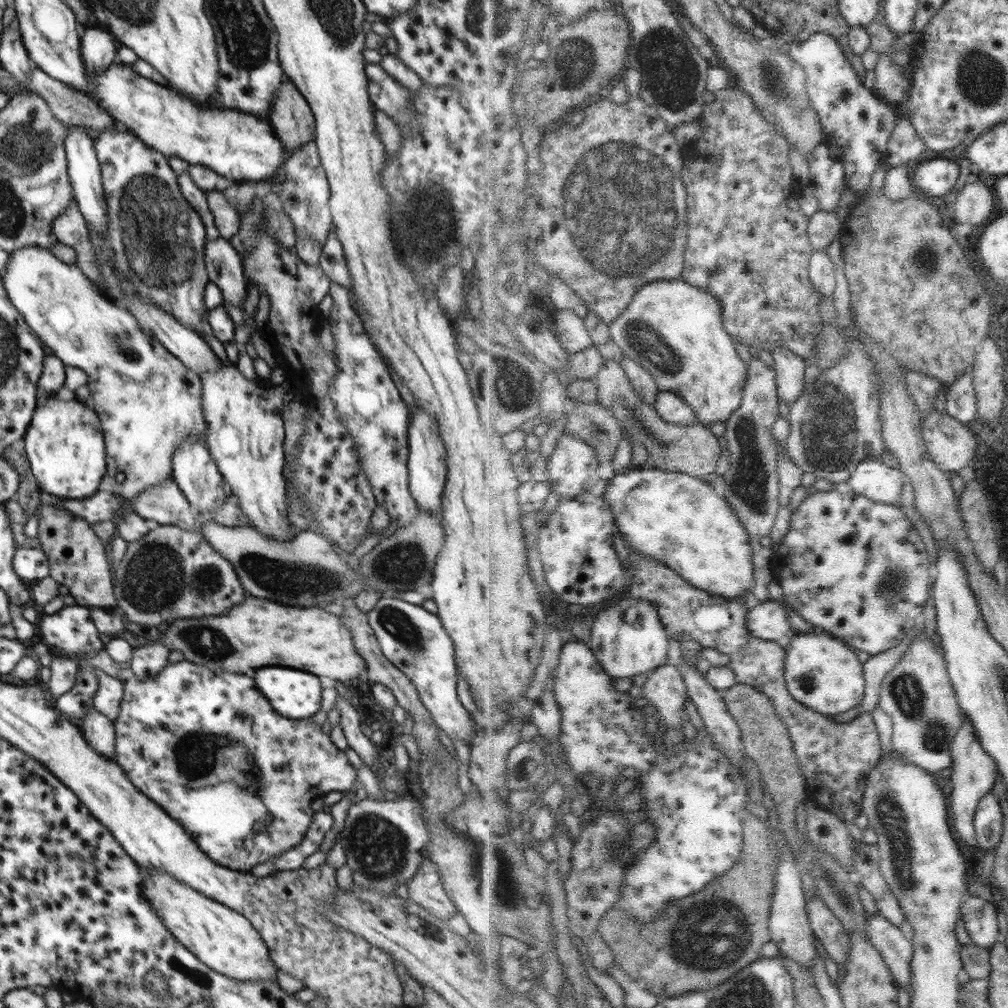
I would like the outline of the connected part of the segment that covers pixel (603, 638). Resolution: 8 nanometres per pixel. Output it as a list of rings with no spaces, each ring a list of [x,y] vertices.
[[[630,596],[598,612],[592,628],[590,645],[604,664],[604,668],[615,678],[634,678],[640,674],[651,674],[662,666],[670,652],[670,637],[660,608],[652,600]]]

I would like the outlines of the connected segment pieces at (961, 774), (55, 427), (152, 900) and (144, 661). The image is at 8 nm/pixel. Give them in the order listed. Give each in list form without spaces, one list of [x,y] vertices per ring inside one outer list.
[[[964,720],[958,734],[952,743],[952,794],[949,805],[952,808],[952,826],[956,828],[956,840],[962,840],[962,844],[974,848],[970,851],[978,851],[974,818],[978,810],[980,799],[990,793],[999,776],[998,768],[990,753],[984,749],[983,742],[979,740],[975,725],[972,720]]]
[[[55,397],[41,401],[34,410],[33,418],[23,435],[27,460],[41,492],[56,495],[62,499],[82,499],[92,496],[100,488],[100,480],[106,474],[106,446],[102,428],[95,410],[79,400],[62,401]]]
[[[138,865],[138,868],[140,868],[141,884],[143,885],[143,898],[155,910],[164,927],[203,964],[229,979],[236,979],[238,981],[278,980],[278,969],[269,956],[267,945],[261,940],[260,933],[252,927],[252,924],[244,916],[232,911],[228,906],[194,891],[188,887],[188,884],[177,880],[162,869],[148,869],[142,867],[142,865]]]
[[[156,642],[134,649],[132,658],[128,662],[128,673],[134,674],[141,680],[152,678],[169,663],[170,652],[170,647]]]

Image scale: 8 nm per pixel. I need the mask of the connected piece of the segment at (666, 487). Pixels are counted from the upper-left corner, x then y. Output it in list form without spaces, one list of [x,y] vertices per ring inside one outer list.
[[[647,465],[616,475],[605,494],[616,513],[617,530],[641,555],[656,557],[680,573],[695,587],[726,598],[740,598],[752,592],[756,576],[755,547],[751,532],[726,499],[722,489],[682,472],[669,472]]]

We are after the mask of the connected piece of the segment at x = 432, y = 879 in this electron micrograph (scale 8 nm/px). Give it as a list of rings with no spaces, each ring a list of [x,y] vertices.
[[[424,857],[418,865],[418,871],[407,882],[409,898],[416,902],[419,906],[422,906],[427,912],[430,912],[437,918],[449,920],[457,915],[459,912],[455,903],[452,903],[452,899],[447,896],[447,893],[443,888],[443,880],[441,878],[441,872],[439,865],[432,862],[429,857]]]

